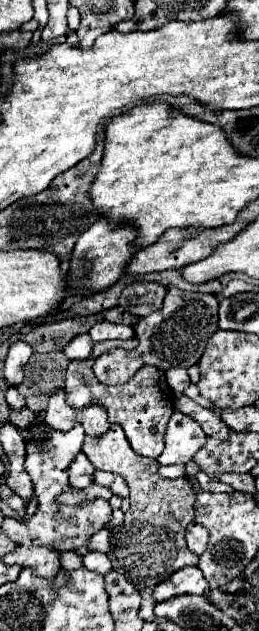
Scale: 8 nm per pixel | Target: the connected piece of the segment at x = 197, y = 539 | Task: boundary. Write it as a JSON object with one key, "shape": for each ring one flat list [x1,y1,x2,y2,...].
{"shape":[[192,522,188,528,186,528,186,542,188,542,188,548,194,552,194,554,202,554,208,546,208,530,202,526,202,524,196,524]]}

